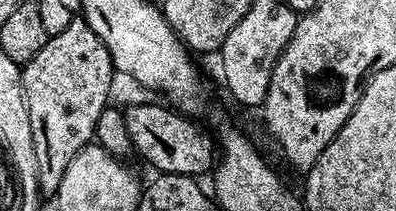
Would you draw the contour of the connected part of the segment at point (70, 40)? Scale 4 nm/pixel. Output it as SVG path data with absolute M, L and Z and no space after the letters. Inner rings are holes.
M81 16L71 17L68 28L64 32L56 32L47 37L44 48L32 56L21 67L22 87L28 104L28 120L32 120L32 144L36 144L36 172L38 173L38 189L43 195L57 195L60 180L64 180L64 172L68 164L87 144L95 141L94 129L96 120L100 120L100 112L107 109L109 84L112 83L114 62L110 58L108 48L104 48L104 40L96 36L96 32Z

